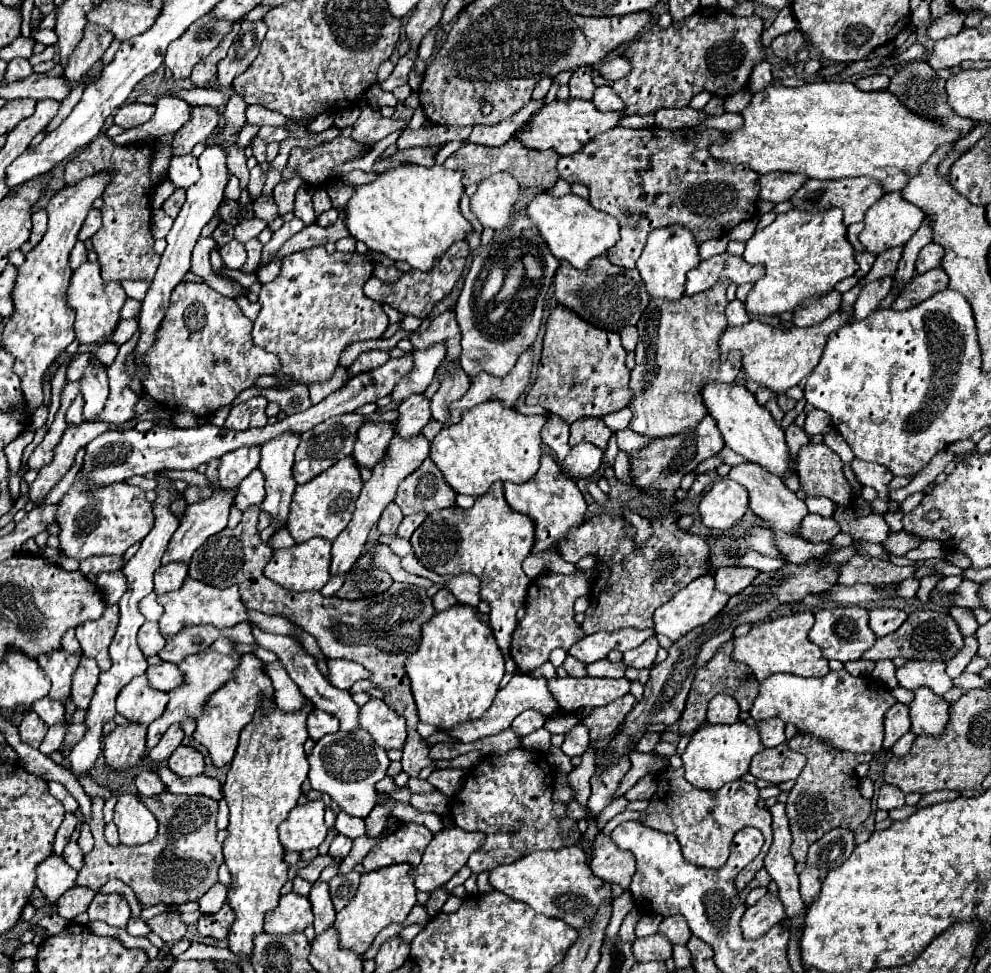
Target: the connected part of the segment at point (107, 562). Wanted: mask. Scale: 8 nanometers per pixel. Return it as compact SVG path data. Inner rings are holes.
M92 556L80 561L80 571L86 575L98 575L122 568L122 556Z

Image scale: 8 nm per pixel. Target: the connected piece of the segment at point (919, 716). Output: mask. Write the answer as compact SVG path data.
M922 686L914 690L914 700L908 704L910 722L914 734L942 734L944 726L948 724L948 702L932 694L930 688Z

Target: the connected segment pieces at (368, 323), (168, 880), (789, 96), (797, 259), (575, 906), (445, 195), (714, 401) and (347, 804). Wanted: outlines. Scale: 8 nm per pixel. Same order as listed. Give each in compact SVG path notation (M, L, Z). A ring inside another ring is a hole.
M314 246L290 254L282 260L280 274L272 282L262 284L262 290L258 294L258 304L262 308L252 330L252 340L256 342L256 346L280 358L282 368L280 374L276 376L292 376L294 382L304 382L304 384L324 382L338 368L340 354L346 346L354 342L376 340L384 334L384 330L388 328L388 316L384 314L382 304L372 302L362 292L362 286L370 276L372 276L372 264L364 254L358 252L328 254L324 246Z
M162 792L152 798L140 796L140 800L148 806L160 824L156 838L142 846L110 846L102 832L104 800L92 798L92 816L88 826L96 844L94 850L84 858L84 868L78 872L76 886L100 890L108 880L118 878L134 890L142 908L158 902L184 904L198 900L218 882L218 868L224 862L222 844L216 842L218 802L208 796L180 796L170 792Z
M770 82L766 88L752 94L750 104L740 112L740 116L744 118L744 126L738 130L726 130L726 140L710 146L710 154L716 160L748 164L758 174L800 172L818 180L870 176L880 180L884 192L902 190L908 178L918 174L918 168L936 148L958 138L954 130L944 130L938 122L906 110L892 92L862 92L850 82L812 82L800 88Z
M792 208L778 214L770 226L756 230L756 234L746 242L744 260L766 266L766 274L754 282L748 294L746 310L768 316L792 312L802 300L816 294L826 294L834 288L834 284L858 270L854 248L850 246L846 226L842 224L842 210L838 208L826 208L820 212Z
M580 846L548 852L532 852L516 860L514 864L502 864L492 868L488 880L494 890L500 890L510 898L528 904L536 912L560 918L566 924L580 928L594 918L598 906L604 900L612 900L610 884L596 878L584 860L586 856Z
M398 166L390 168L374 182L354 186L354 194L344 206L344 224L350 230L350 236L356 240L362 240L370 250L382 252L392 260L408 262L412 268L418 270L430 270L432 264L436 264L436 256L440 256L452 242L464 240L466 232L472 230L472 224L460 214L460 196L464 192L462 186L462 174L456 170L446 170L442 166Z
M708 382L702 386L702 402L708 410L708 414L714 418L724 444L732 448L736 454L742 454L748 462L762 464L782 480L788 474L788 446L784 440L782 428L774 422L770 412L760 406L750 390L746 390L742 384L724 384L724 382Z
M366 730L354 732L336 732L328 736L328 748L314 748L308 756L310 774L308 780L312 782L314 790L328 792L340 808L356 818L366 818L372 808L376 806L376 788L374 784L386 776L386 768L390 764L386 750L376 746L374 738Z

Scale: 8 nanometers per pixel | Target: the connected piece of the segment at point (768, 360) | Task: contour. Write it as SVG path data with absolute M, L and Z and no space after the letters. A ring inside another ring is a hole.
M838 310L832 316L828 316L824 322L812 328L796 328L796 326L774 328L762 322L748 322L738 328L726 328L726 332L720 338L720 352L722 352L722 358L726 358L730 350L740 350L746 376L758 384L764 384L772 392L782 394L788 388L796 386L802 378L806 378L816 368L830 332L838 330L840 326L846 326L852 318L854 318L854 312Z

